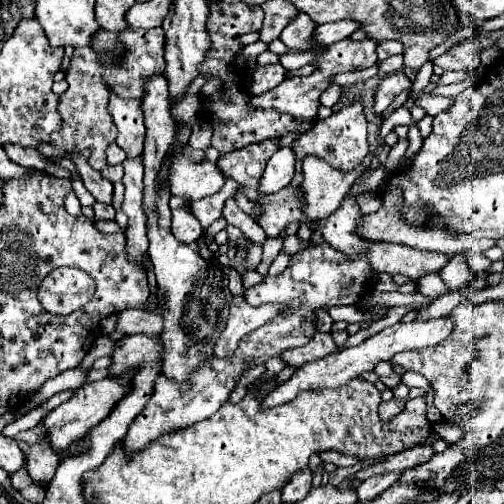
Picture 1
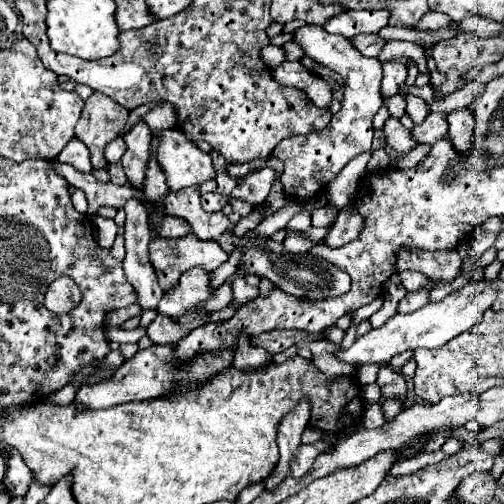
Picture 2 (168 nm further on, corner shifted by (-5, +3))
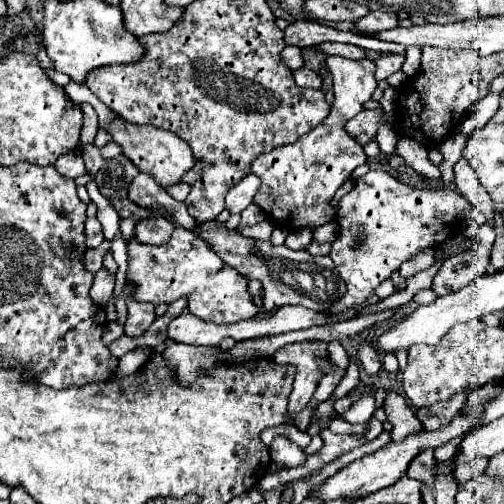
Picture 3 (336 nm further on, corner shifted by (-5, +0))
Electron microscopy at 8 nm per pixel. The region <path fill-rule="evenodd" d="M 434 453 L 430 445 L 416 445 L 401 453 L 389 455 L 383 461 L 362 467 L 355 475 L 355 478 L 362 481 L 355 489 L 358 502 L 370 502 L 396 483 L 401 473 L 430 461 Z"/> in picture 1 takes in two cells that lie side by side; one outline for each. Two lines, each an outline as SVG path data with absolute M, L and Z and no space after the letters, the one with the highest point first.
M416 445L395 455L387 456L383 461L378 461L368 467L362 467L355 475L360 481L371 479L386 473L401 474L404 471L417 467L432 459L434 450L430 445Z
M386 473L371 479L366 479L361 482L361 485L355 489L357 493L358 502L370 502L371 499L376 498L377 495L391 487L393 483L398 481L400 474Z

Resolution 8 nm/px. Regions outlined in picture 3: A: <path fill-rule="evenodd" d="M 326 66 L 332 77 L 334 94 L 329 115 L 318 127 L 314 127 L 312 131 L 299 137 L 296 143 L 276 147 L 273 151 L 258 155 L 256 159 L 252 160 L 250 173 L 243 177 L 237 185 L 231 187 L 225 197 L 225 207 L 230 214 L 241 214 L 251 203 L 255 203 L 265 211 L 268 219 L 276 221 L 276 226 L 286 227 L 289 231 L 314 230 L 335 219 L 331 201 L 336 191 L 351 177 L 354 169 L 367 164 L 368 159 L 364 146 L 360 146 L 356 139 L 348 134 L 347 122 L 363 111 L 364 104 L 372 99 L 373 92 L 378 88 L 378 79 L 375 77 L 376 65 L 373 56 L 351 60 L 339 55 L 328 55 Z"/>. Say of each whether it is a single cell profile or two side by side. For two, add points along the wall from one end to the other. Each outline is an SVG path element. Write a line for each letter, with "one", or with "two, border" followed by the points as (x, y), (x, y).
A: two, border (250, 173), (254, 173), (260, 182), (258, 190), (253, 197), (254, 202)

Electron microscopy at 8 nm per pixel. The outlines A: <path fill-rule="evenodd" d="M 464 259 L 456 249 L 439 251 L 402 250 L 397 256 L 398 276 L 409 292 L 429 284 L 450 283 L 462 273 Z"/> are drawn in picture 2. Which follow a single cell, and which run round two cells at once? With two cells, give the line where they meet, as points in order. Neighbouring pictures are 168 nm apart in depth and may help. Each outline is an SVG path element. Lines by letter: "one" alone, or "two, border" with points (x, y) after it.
A: two, border (398, 272), (404, 269), (413, 269), (422, 273), (431, 283)

